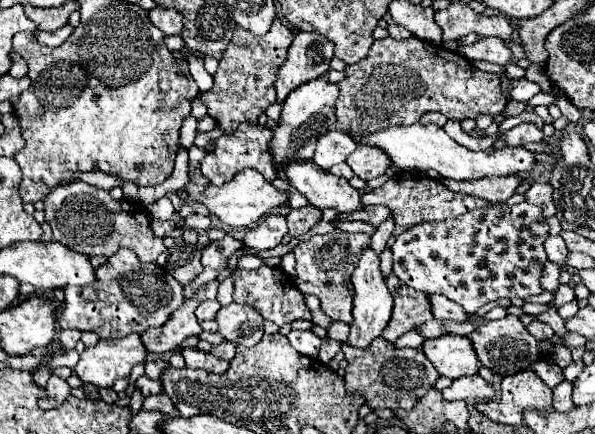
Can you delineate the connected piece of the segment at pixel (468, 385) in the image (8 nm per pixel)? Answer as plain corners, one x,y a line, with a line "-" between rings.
480,375
474,377
464,377
464,379
456,379
452,383
452,387
442,391
446,401
456,401
456,399
464,399
464,401
486,401
494,397
494,389
490,383
486,383

